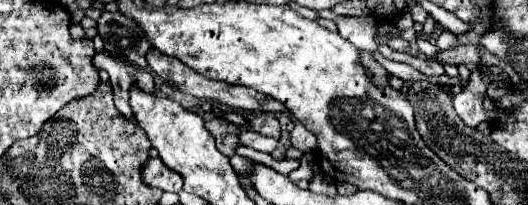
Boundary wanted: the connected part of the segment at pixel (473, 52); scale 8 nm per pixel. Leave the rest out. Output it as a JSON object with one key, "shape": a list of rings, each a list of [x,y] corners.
{"shape":[[[458,45],[454,49],[440,51],[437,56],[432,58],[422,51],[418,51],[416,57],[438,62],[442,65],[456,65],[456,67],[464,65],[464,67],[468,67],[468,71],[474,71],[482,65],[482,55],[480,55],[480,49],[476,45]]]}

